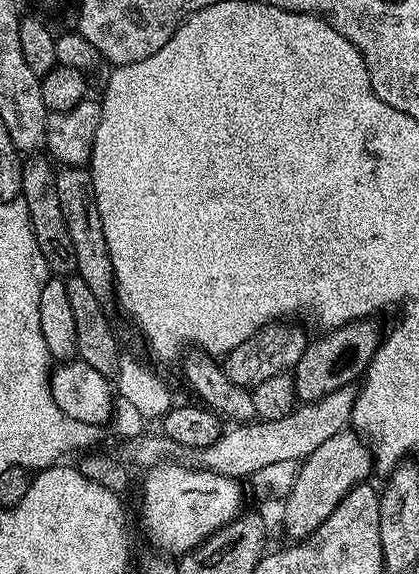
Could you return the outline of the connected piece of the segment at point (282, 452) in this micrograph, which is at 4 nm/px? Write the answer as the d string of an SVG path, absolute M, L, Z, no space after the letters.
M348 385L320 400L299 405L280 420L255 420L247 424L231 425L223 429L216 444L208 444L203 450L193 451L193 465L216 472L220 476L246 480L250 475L260 472L260 468L268 464L277 464L280 460L301 463L302 459L316 452L316 448L324 444L324 440L332 440L332 436L351 425L350 416L355 393L355 387Z

